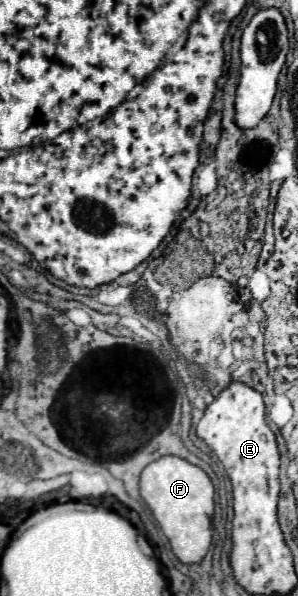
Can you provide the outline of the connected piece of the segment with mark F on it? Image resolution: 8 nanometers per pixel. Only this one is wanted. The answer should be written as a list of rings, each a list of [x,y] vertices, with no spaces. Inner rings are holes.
[[[164,456],[148,464],[140,476],[140,496],[152,510],[182,564],[198,564],[212,544],[210,518],[214,514],[214,486],[206,472],[182,458]]]

